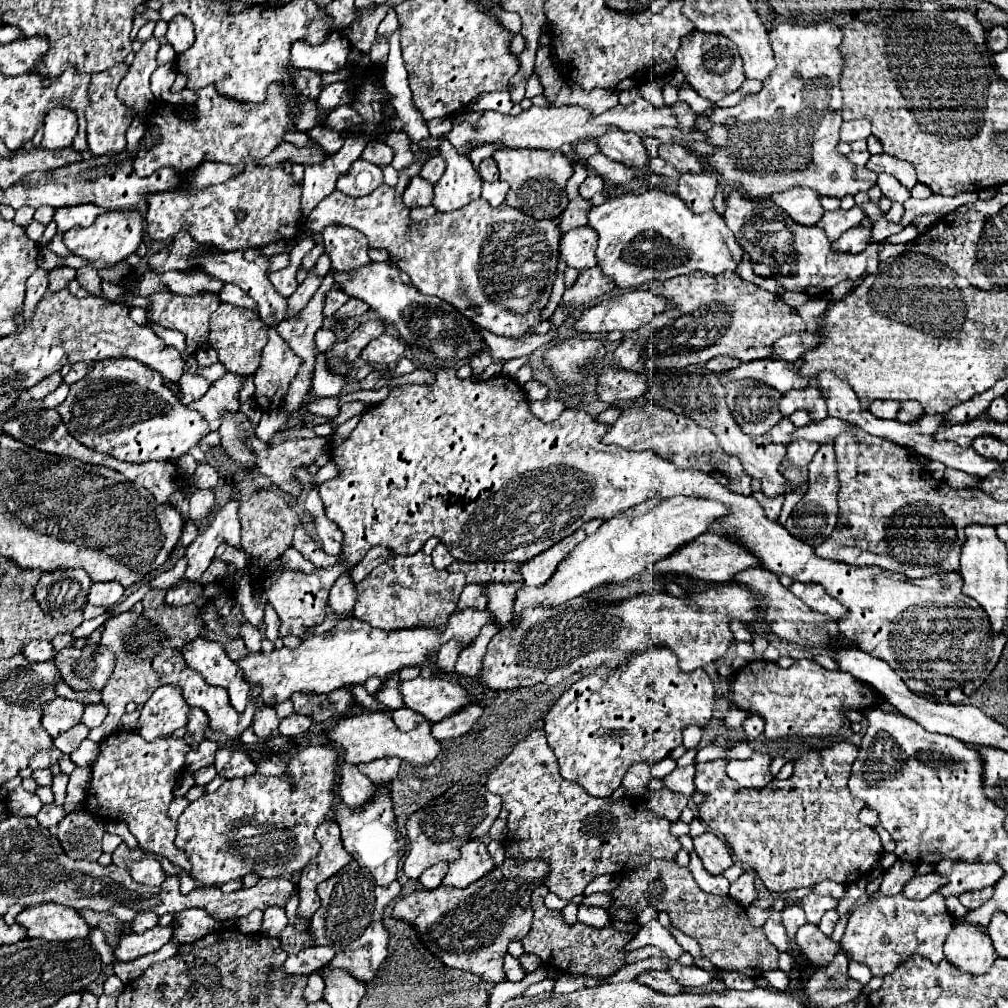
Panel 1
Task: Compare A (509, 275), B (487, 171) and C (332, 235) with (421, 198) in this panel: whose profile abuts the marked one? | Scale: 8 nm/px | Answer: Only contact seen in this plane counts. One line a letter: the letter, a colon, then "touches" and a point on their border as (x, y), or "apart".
A: touches (404, 204)
B: apart
C: apart

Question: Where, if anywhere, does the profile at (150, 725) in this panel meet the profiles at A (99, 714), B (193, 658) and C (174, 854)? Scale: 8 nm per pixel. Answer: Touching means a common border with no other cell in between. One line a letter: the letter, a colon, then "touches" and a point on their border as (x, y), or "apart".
A: apart
B: apart
C: touches (154, 739)

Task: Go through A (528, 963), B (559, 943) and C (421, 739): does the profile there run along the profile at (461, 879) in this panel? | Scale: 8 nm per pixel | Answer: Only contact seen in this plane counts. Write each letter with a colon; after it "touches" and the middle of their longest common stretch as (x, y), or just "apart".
A: apart
B: apart
C: apart

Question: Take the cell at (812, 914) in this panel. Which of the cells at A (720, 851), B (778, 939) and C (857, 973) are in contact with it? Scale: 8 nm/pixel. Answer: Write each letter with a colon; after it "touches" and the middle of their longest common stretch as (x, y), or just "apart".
A: apart
B: apart
C: apart

